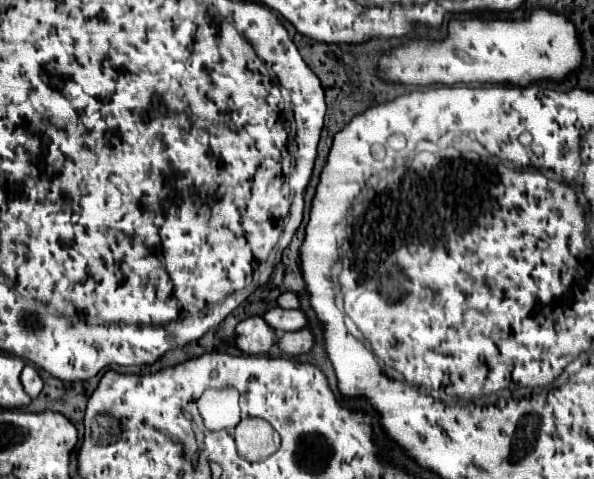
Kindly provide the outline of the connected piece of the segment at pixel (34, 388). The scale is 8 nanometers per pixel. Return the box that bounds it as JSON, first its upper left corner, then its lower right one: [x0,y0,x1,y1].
[20,365,44,399]

